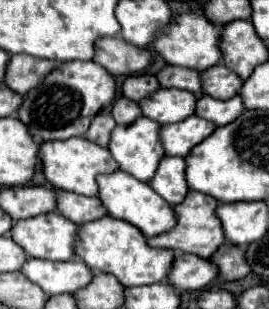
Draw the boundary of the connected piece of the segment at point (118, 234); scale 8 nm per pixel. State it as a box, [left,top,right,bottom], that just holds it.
[75,216,173,286]

